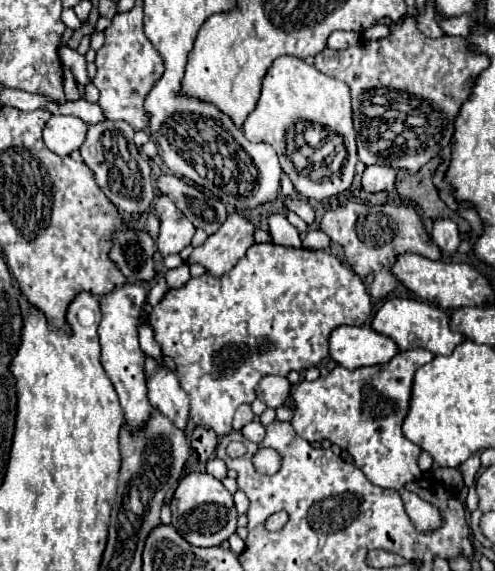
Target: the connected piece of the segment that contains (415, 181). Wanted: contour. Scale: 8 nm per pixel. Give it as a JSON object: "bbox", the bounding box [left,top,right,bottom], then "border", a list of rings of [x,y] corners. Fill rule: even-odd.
{"bbox":[397,160,469,232],"border":[[[431,160],[429,164],[425,164],[417,174],[409,174],[405,170],[397,172],[397,194],[401,200],[411,200],[415,206],[419,206],[419,210],[423,212],[425,218],[437,220],[437,218],[449,218],[453,222],[457,222],[461,232],[469,232],[469,222],[463,220],[461,216],[457,216],[455,212],[451,212],[437,196],[437,188],[433,186],[431,178],[435,172],[435,166],[439,164],[439,160]]]}

